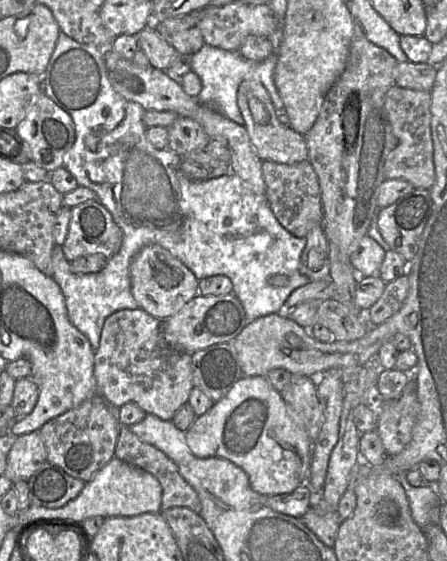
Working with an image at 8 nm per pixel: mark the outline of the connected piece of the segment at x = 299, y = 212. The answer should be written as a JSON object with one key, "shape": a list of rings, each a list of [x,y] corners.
{"shape":[[[309,159],[294,164],[262,161],[261,171],[269,206],[287,231],[297,237],[306,237],[314,227],[324,224],[320,184]]]}

